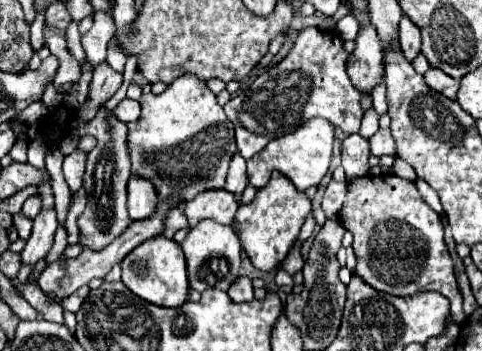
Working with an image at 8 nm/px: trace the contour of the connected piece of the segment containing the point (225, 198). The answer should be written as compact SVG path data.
M210 189L206 193L198 193L192 201L184 205L184 215L188 217L190 227L194 227L202 219L214 219L218 223L230 225L238 209L238 203L232 193L226 189Z

